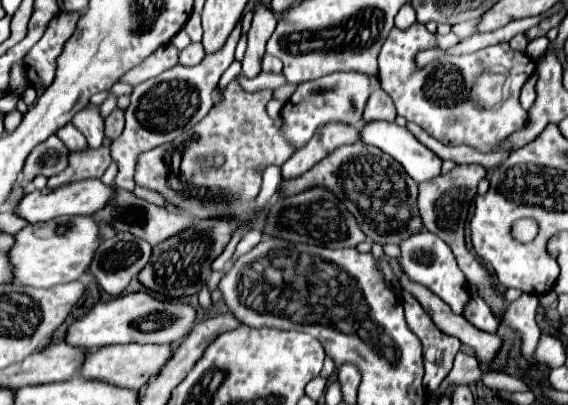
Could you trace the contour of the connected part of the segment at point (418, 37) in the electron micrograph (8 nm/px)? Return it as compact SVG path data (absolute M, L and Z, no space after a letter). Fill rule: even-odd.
M417 22L405 32L393 28L389 38L385 40L379 54L379 84L391 96L399 116L403 116L407 122L419 124L443 144L467 144L481 152L493 150L509 134L523 128L527 112L519 104L519 94L523 84L535 70L535 64L527 54L521 54L507 42L503 42L461 56L443 54L439 60L427 64L425 68L419 68L415 64L415 56L420 50L437 47L435 35ZM487 68L511 74L511 96L503 102L503 110L477 110L475 104L467 102L469 88L473 86L475 78Z

